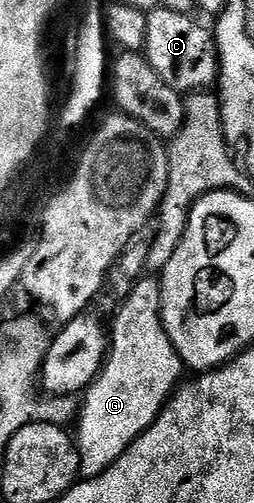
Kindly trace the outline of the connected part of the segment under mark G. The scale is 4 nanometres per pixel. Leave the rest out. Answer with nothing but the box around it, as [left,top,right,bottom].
[74,278,182,478]

